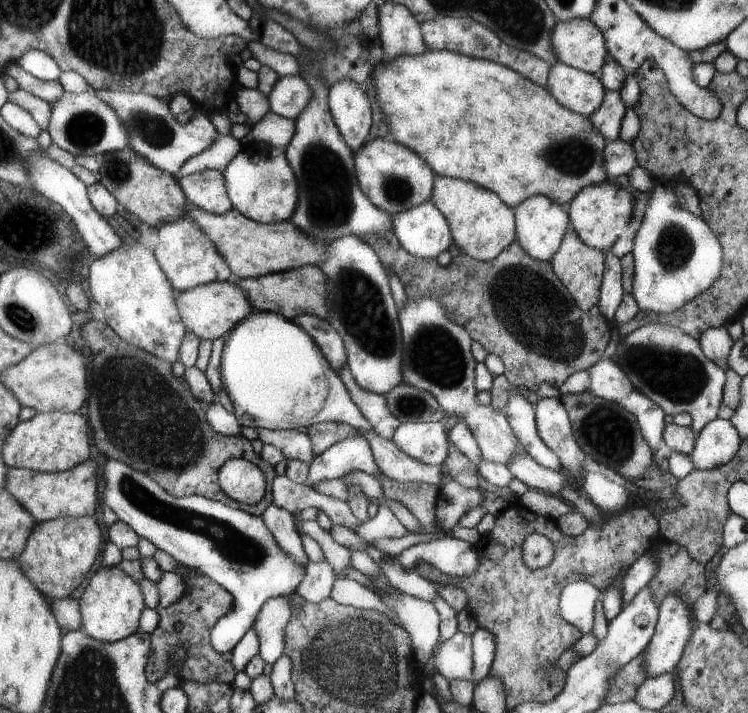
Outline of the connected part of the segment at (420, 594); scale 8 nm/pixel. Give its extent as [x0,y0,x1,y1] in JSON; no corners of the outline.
[381,556,439,604]

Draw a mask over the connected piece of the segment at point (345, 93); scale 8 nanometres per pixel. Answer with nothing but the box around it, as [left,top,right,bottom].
[329,80,372,154]

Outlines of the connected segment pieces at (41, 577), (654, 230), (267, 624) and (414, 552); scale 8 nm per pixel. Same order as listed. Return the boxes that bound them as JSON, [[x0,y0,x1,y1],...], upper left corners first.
[[18,516,102,599],[632,183,723,313],[252,595,291,666],[395,535,478,577]]

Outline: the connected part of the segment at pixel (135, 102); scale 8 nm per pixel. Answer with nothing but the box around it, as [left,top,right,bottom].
[92,89,221,175]

